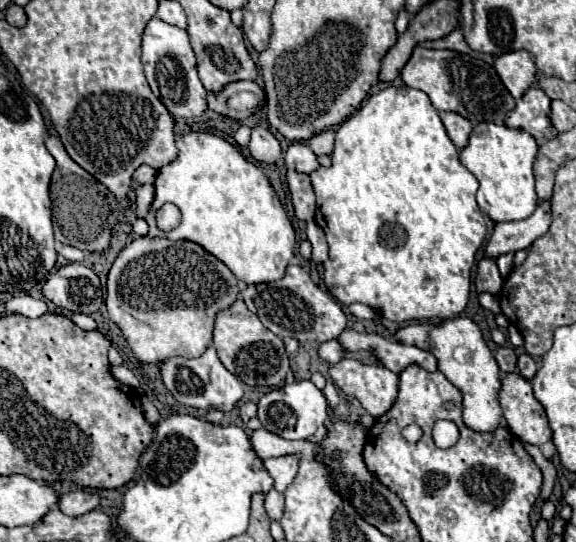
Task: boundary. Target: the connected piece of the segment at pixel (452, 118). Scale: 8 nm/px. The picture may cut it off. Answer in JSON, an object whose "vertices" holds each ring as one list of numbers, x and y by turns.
{"vertices":[[443,112,441,120,443,120,443,124,447,128,447,134,453,140,453,144,459,150,465,148,467,142,469,142,469,134,471,134,471,122,465,120,463,116,455,114,455,112]]}

